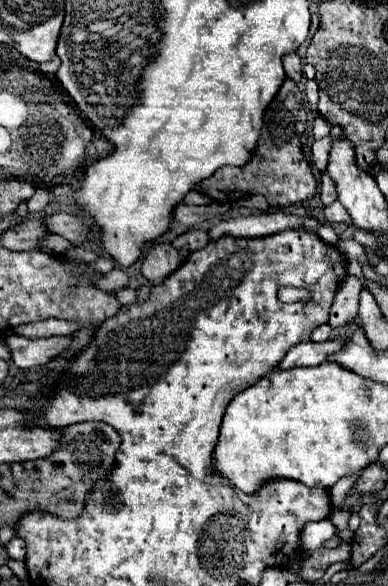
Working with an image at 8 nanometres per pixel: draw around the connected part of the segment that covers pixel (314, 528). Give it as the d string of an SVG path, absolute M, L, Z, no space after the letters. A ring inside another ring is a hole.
M319 520L319 522L307 522L301 530L299 544L303 550L317 550L327 542L335 532L335 526L331 520Z

